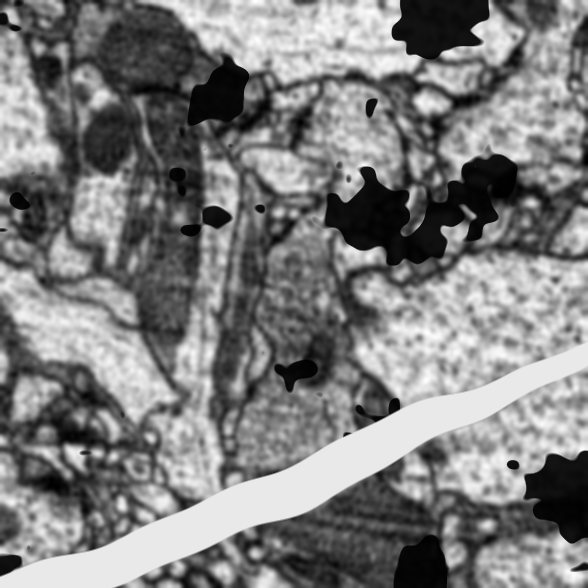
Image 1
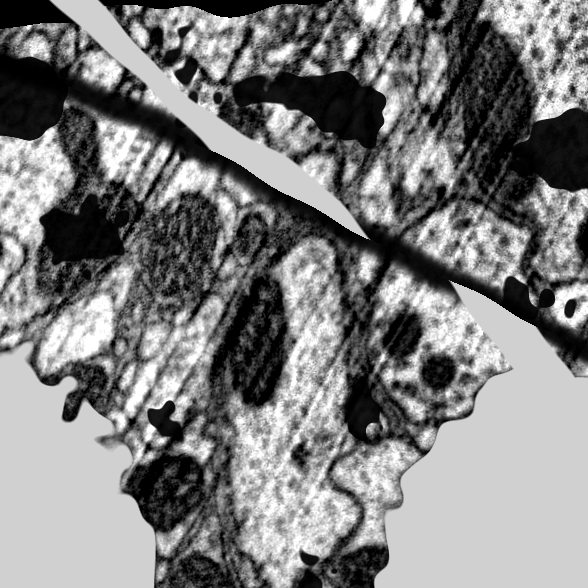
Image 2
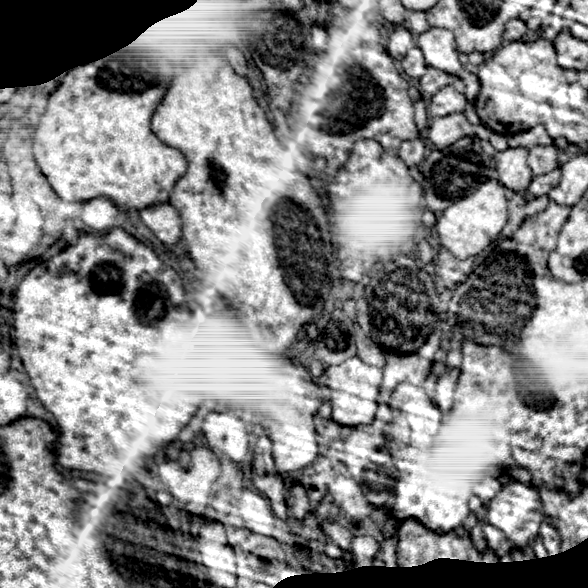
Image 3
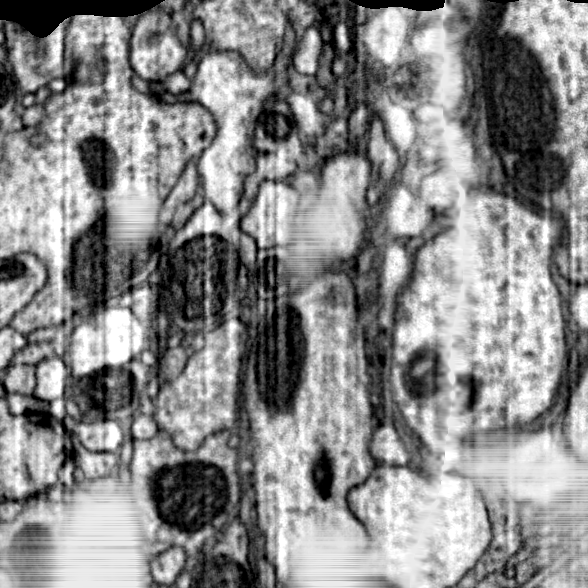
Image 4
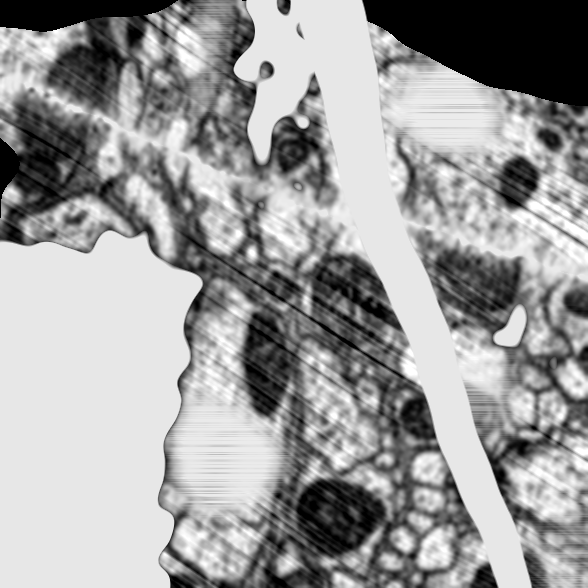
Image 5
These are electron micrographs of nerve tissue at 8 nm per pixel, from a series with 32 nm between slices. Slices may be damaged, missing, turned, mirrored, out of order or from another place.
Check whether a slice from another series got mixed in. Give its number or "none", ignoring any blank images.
1

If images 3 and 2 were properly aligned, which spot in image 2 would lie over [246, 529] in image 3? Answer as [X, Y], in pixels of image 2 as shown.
[400, 85]

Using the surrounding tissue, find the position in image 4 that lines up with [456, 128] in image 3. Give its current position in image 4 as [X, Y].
[95, 436]

